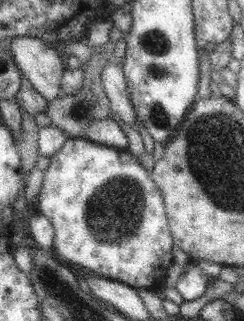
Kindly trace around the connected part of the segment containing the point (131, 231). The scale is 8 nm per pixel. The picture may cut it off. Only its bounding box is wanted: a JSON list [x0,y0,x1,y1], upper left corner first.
[35,137,173,289]

